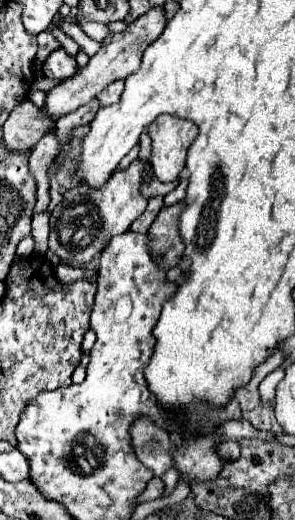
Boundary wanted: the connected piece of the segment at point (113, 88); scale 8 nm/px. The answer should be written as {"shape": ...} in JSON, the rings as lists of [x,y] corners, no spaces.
{"shape":[[[114,81],[114,83],[110,83],[108,87],[104,87],[104,89],[98,93],[100,107],[108,107],[110,103],[118,103],[118,95],[122,95],[122,83],[124,83],[124,81]]]}

